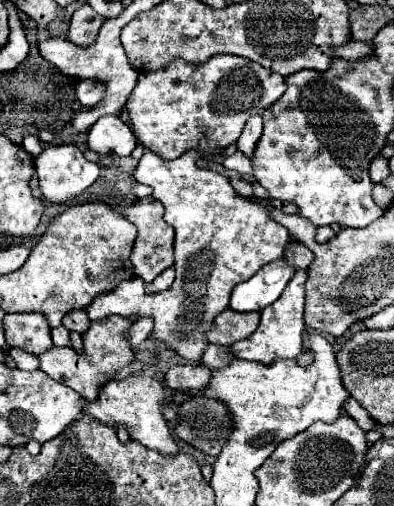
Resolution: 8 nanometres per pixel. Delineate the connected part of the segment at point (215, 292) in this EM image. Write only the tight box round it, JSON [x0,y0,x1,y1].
[85,150,289,360]

